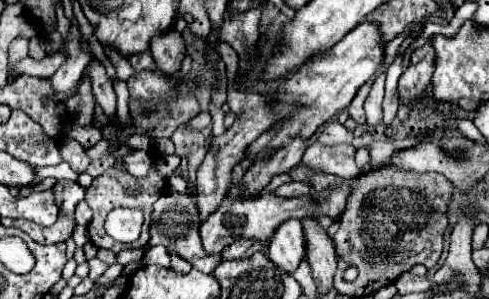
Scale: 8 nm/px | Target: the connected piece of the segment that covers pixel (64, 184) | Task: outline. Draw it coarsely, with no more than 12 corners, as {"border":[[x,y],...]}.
{"border":[[58,181],[54,201],[60,211],[74,213],[86,191],[76,181]]}

